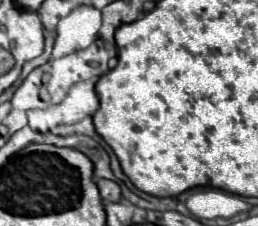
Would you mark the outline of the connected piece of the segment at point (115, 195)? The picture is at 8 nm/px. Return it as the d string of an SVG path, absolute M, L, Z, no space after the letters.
M97 180L97 186L99 186L99 192L101 192L101 198L105 202L123 202L123 196L121 196L121 188L117 182L113 180Z

